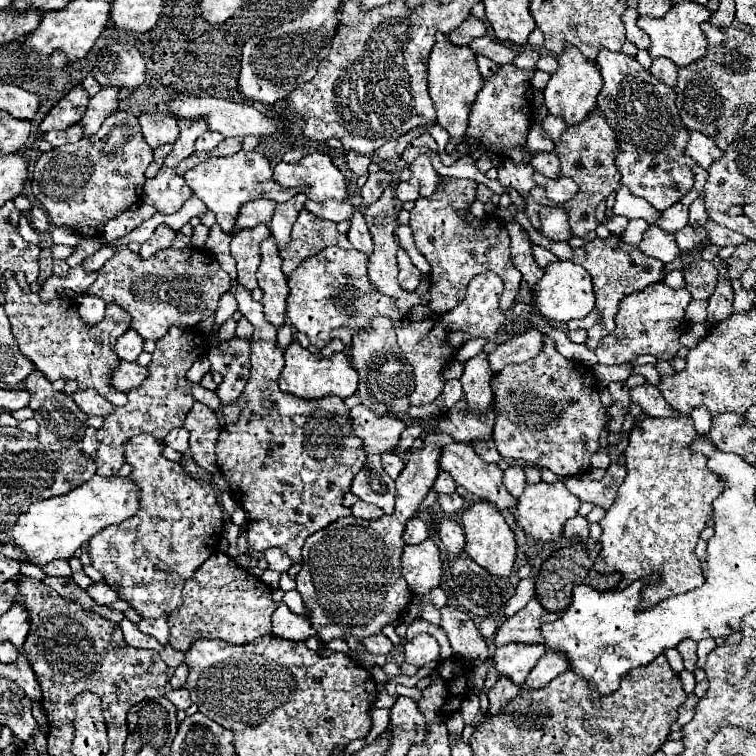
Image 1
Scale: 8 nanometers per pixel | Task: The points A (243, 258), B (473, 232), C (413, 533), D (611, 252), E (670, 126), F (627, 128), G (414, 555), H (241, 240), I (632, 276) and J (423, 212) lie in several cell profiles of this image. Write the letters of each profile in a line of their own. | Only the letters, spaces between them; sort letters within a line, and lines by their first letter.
A H
B J
C
D I
E F
G

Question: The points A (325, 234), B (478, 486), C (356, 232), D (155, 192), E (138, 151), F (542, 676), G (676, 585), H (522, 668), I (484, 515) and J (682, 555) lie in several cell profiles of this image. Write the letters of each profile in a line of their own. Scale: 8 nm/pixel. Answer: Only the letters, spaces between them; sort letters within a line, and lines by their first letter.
A
B
C
D
E
F
G J
H
I

